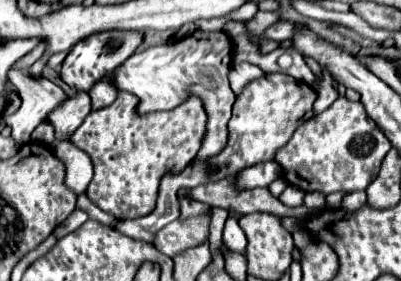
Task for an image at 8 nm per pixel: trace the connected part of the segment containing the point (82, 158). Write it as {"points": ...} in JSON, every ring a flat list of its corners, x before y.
{"points":[[56,139,50,147,54,154,65,163,66,186,76,194,85,192,94,174,91,158,87,158,87,154,83,154,83,151,70,141]]}

